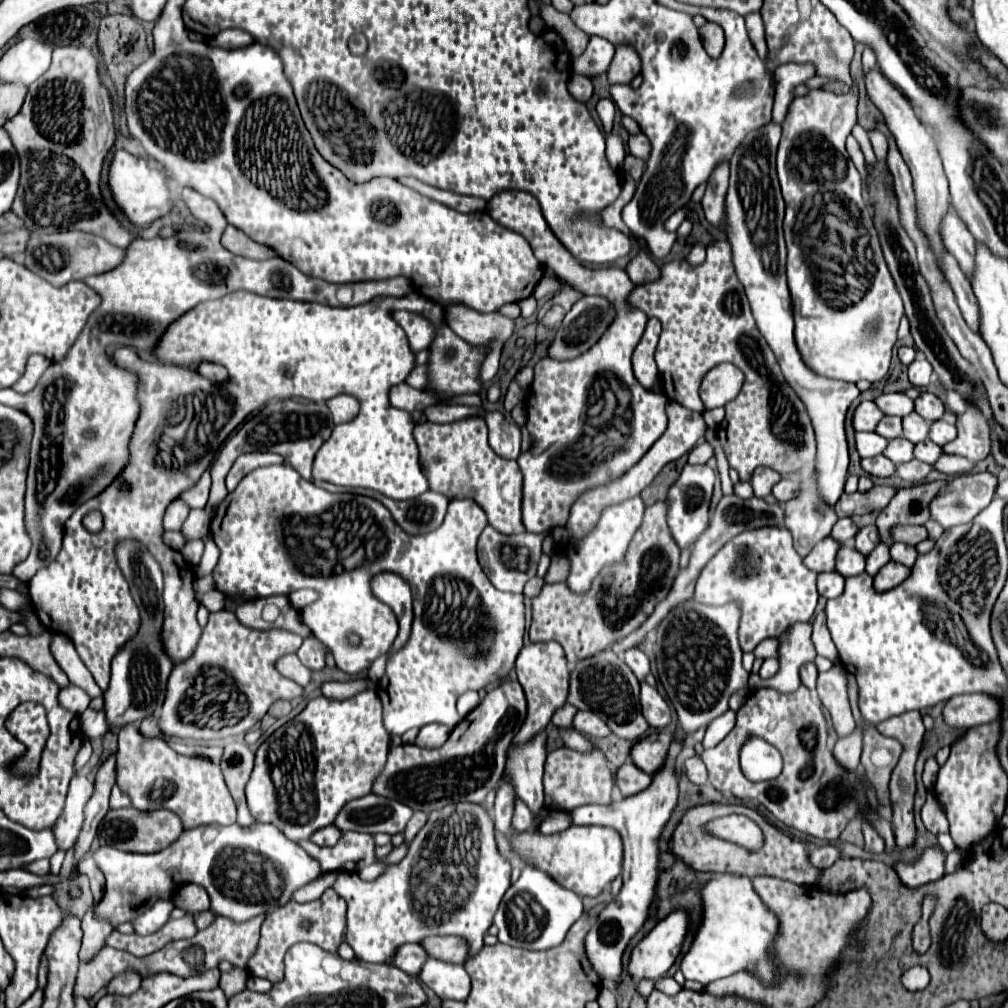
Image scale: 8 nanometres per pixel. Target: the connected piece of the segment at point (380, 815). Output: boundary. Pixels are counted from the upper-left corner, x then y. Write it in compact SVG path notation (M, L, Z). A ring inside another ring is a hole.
M369 793L365 797L351 799L335 817L333 825L337 829L345 831L359 831L359 833L401 833L411 819L413 811L395 801L387 799L375 793Z

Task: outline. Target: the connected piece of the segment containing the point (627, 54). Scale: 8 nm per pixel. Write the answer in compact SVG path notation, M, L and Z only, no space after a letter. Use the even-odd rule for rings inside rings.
M621 45L615 51L611 67L607 71L609 85L629 85L635 75L641 71L641 59L633 47Z

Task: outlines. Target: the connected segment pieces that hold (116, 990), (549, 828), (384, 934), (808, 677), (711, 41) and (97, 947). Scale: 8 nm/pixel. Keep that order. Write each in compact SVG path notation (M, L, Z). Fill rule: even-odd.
M127 971L127 975L119 975L107 985L107 993L109 995L133 995L139 989L139 985L141 985L139 977Z
M553 811L541 825L539 825L539 831L543 835L551 835L551 833L559 833L563 829L567 829L571 825L571 821L567 821L567 813L559 813L559 811Z
M451 803L433 811L423 829L409 843L407 855L399 865L387 865L373 881L361 881L357 873L339 872L333 889L347 901L347 931L345 941L353 947L355 957L369 963L387 963L403 943L421 943L427 935L457 935L469 943L469 957L477 955L483 937L493 923L493 915L501 897L509 889L511 865L499 855L495 845L493 821L485 805Z
M807 663L801 667L801 681L805 687L815 689L815 681L817 681L817 667L815 663Z
M707 21L703 27L699 27L699 35L701 35L701 41L703 41L705 51L711 57L719 57L721 51L723 51L723 43L725 43L723 29L717 23L709 23Z
M89 909L85 913L85 917L81 919L81 927L83 927L83 947L79 953L81 961L91 961L107 943L105 939L111 935L111 925L103 923L101 919L93 917L93 909Z

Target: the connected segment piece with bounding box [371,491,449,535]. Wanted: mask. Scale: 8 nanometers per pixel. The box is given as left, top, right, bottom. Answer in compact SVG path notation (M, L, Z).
M425 491L423 495L407 501L395 501L379 493L371 495L391 511L395 523L409 535L421 535L437 529L443 521L443 509L447 509L449 503L443 495L433 491Z

